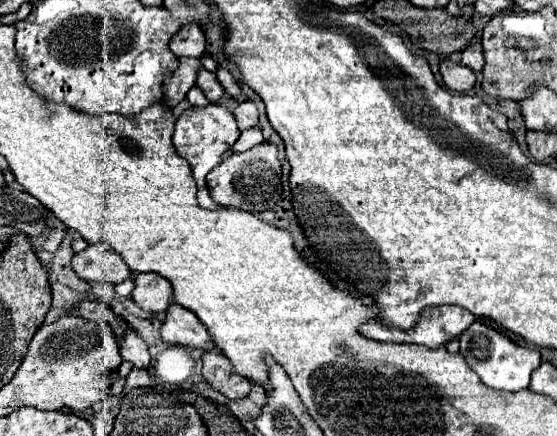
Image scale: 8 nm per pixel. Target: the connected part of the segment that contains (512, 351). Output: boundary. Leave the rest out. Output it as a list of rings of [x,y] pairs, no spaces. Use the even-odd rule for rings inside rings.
[[[475,320],[461,336],[459,336],[459,354],[467,360],[473,372],[481,378],[481,382],[495,390],[525,390],[531,380],[531,372],[541,364],[541,356],[537,350],[521,348],[511,338],[501,334],[499,330]]]

